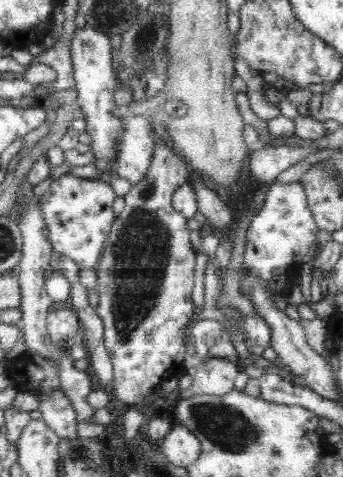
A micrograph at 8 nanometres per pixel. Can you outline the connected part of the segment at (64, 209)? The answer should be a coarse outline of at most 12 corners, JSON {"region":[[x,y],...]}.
{"region":[[63,174],[40,198],[53,251],[84,270],[117,217],[109,182]]}

